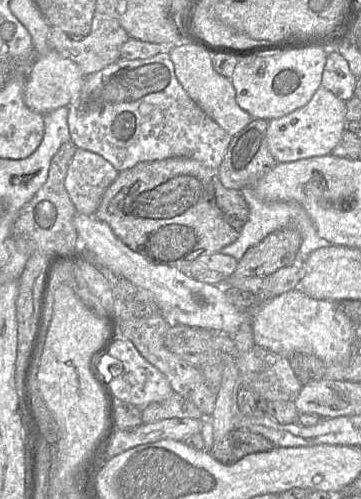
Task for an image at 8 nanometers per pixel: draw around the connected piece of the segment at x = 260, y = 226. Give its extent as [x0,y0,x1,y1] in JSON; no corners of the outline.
[220,187,332,266]

